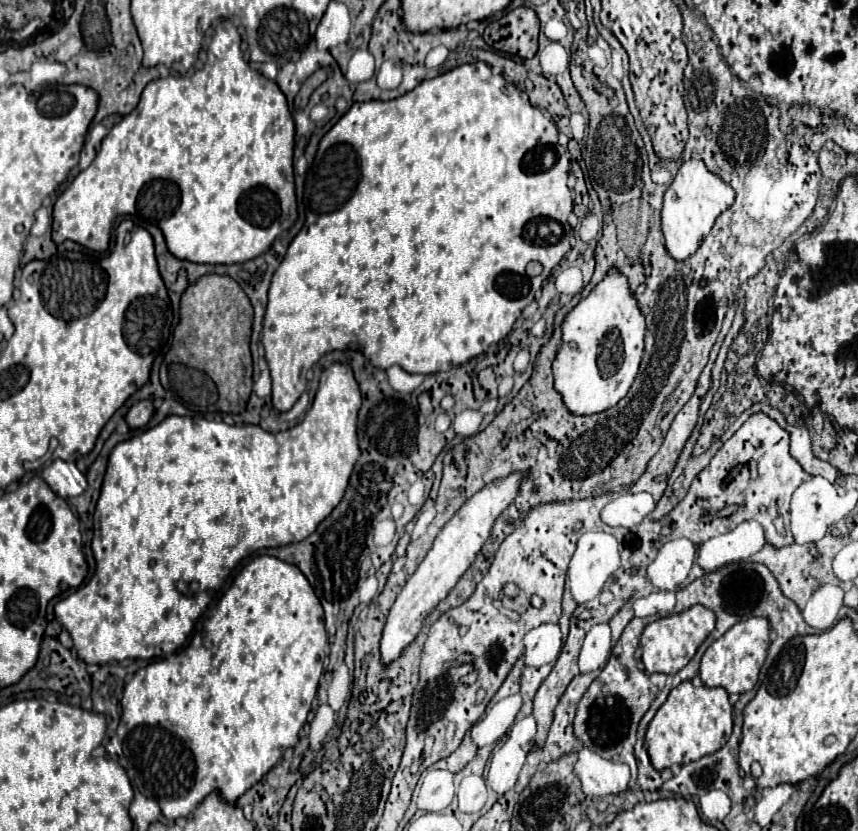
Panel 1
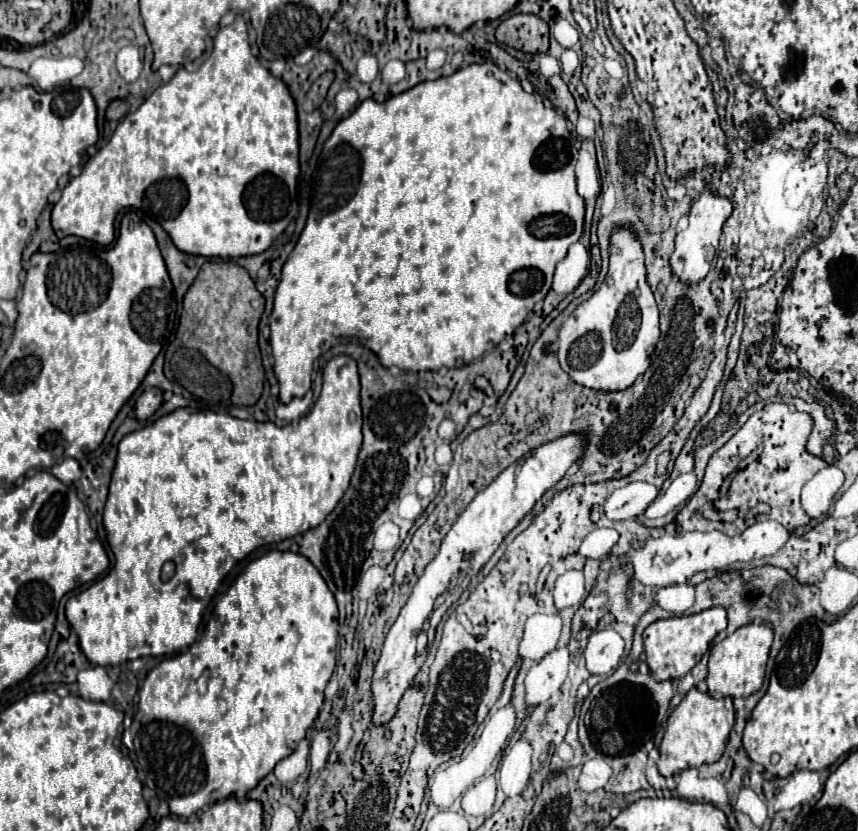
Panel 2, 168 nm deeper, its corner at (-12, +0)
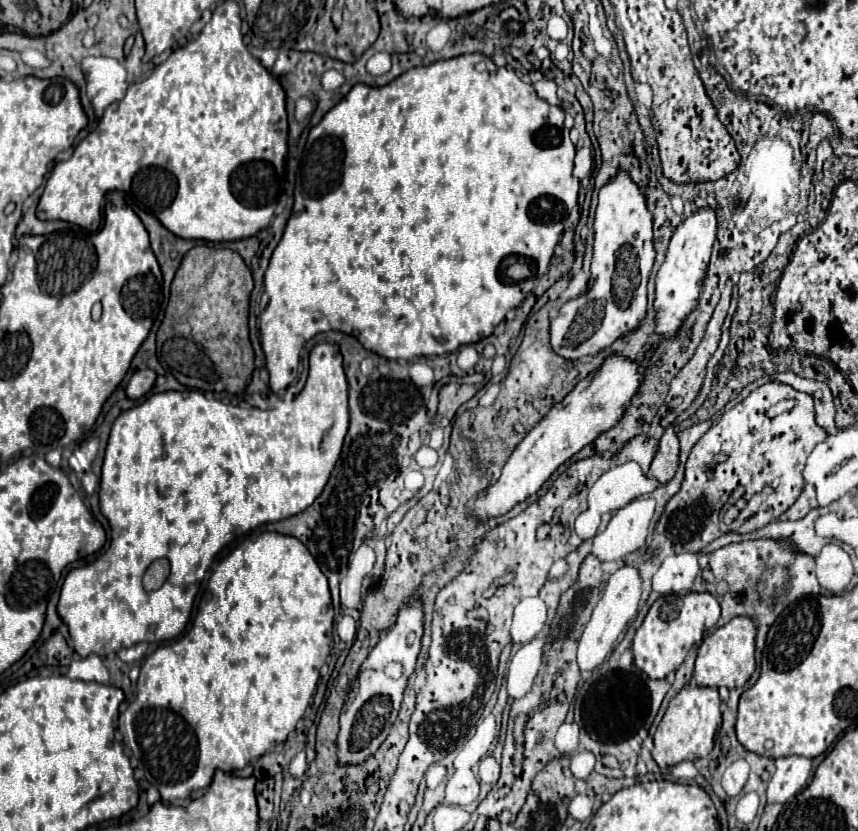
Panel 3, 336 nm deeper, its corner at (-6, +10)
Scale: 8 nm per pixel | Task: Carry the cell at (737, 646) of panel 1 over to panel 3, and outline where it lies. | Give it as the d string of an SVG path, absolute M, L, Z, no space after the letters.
M733 617L727 625L715 629L699 647L693 679L699 687L743 687L755 671L755 633L751 617Z

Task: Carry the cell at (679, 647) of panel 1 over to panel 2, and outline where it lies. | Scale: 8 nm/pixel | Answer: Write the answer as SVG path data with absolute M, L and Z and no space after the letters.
M711 607L695 615L669 617L651 623L643 633L645 661L649 665L651 675L657 681L671 681L685 677L709 651L709 645L715 639L715 635L721 633L725 627L727 627L727 613L723 607Z

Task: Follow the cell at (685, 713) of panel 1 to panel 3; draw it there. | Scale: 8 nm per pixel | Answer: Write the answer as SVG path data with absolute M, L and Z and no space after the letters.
M687 683L669 703L663 721L655 731L655 747L651 751L657 765L673 767L681 761L695 761L699 757L707 757L715 745L715 735L721 727L721 699L719 691L711 687L697 687L695 683Z

